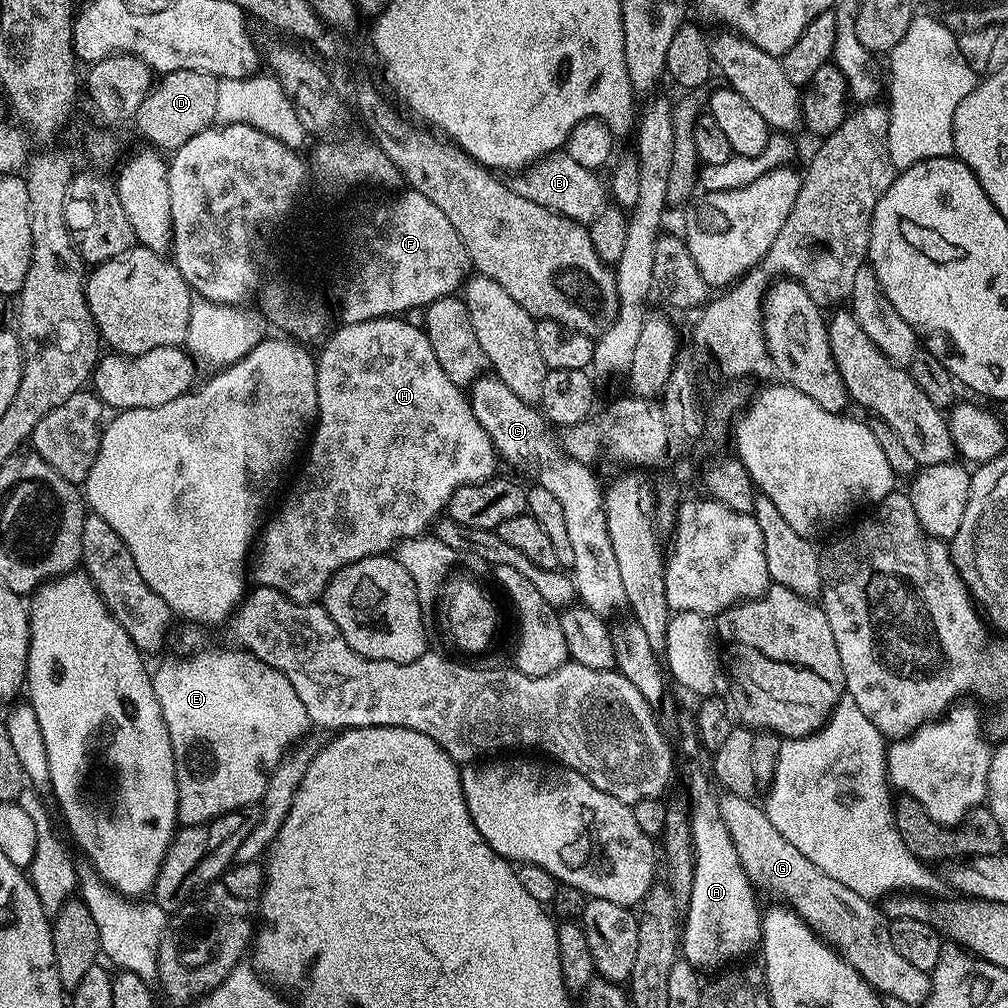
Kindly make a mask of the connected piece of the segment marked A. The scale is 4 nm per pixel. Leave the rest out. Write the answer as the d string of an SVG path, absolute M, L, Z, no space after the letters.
M688 816L692 830L692 860L693 880L692 888L686 895L688 913L682 916L682 931L678 936L678 948L683 959L687 960L693 968L723 969L731 965L731 960L744 956L748 951L757 947L760 938L761 909L756 909L756 896L754 885L748 881L747 874L742 870L738 852L734 850L726 824L722 816Z

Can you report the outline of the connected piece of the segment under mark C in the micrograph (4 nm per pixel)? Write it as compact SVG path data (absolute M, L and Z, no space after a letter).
M485 374L470 386L470 403L474 418L486 430L497 453L504 456L516 468L529 468L536 472L535 483L540 484L562 505L566 518L566 534L570 538L572 562L570 575L576 587L579 603L585 608L608 614L611 608L624 608L626 589L618 575L618 562L614 559L614 548L610 546L610 534L606 530L604 488L596 481L589 465L567 456L557 437L548 433L546 420L533 405L522 402L506 382L494 374Z

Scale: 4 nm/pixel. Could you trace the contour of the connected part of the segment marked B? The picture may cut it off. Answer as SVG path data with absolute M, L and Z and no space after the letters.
M567 151L552 152L544 156L535 164L515 173L511 177L510 187L522 198L530 198L538 206L556 212L571 220L576 220L585 226L592 223L606 207L606 188L595 171L586 166L578 166L574 158L570 158Z

